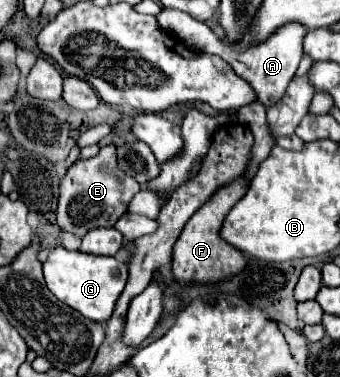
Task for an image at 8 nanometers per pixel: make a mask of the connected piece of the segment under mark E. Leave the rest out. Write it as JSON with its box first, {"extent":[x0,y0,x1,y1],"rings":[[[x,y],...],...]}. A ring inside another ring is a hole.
{"extent":[57,145,141,237],"rings":[[[105,145],[91,159],[77,159],[67,175],[59,183],[59,207],[57,207],[57,225],[63,231],[69,231],[77,237],[85,237],[91,229],[113,227],[119,217],[127,211],[127,203],[141,189],[131,175],[119,171],[117,165],[117,147]]]}

